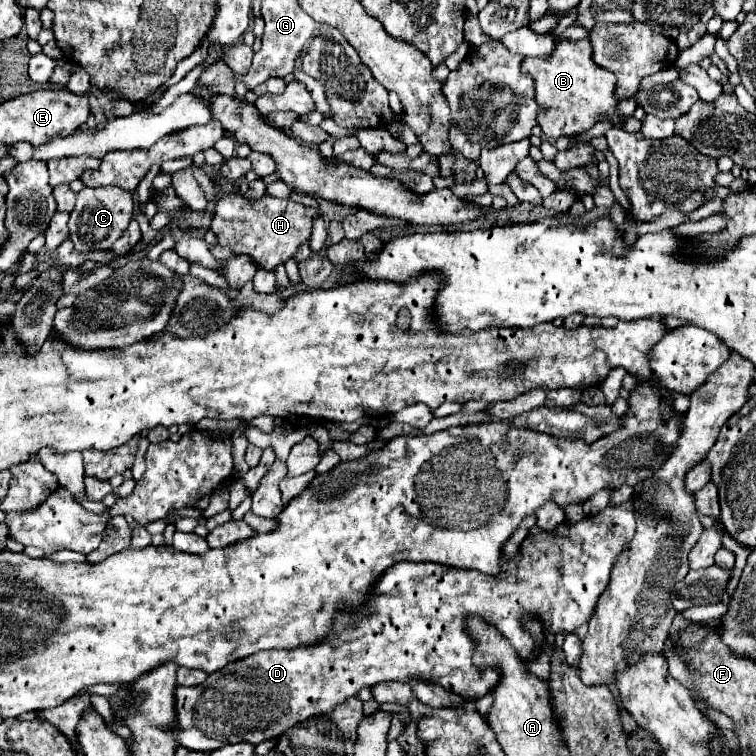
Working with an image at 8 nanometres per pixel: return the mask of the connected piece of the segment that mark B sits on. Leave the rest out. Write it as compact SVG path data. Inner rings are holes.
M587 39L571 43L571 41L557 41L555 53L547 59L533 59L527 57L523 61L523 73L529 73L535 79L535 87L537 87L537 103L543 109L543 113L539 115L539 127L543 129L543 133L551 139L559 139L561 135L565 137L575 137L581 133L587 133L595 123L599 121L611 121L615 127L623 125L623 115L617 111L617 99L615 99L615 77L607 71L601 69L599 65L593 63L591 59L591 45Z

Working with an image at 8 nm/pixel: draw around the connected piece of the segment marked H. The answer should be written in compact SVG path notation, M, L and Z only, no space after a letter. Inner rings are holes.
M223 195L215 203L215 215L211 219L211 231L217 235L219 243L211 249L217 259L227 259L231 255L247 255L257 267L273 271L277 265L285 263L295 255L295 251L309 241L313 219L319 217L319 209L305 207L291 199L261 197L259 201L247 201L243 195Z

